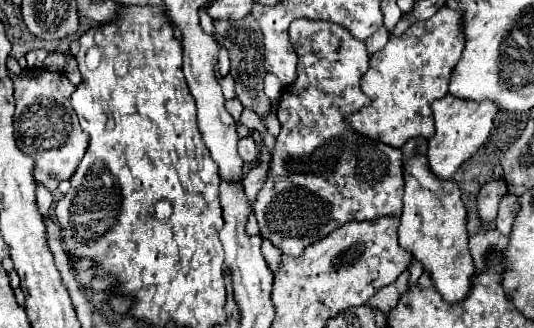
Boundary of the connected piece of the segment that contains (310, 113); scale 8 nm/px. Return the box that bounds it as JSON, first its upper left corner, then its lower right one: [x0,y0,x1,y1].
[254,18,404,256]

